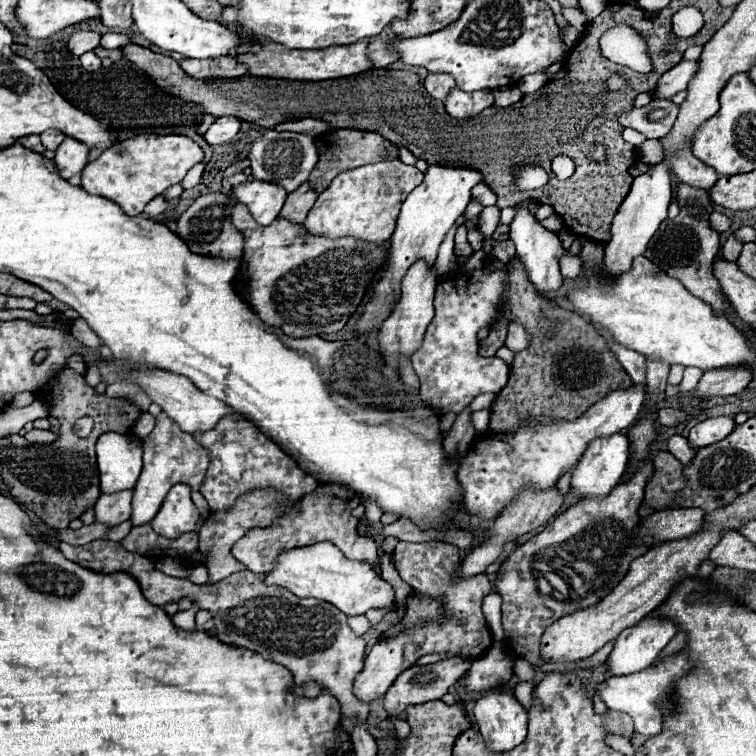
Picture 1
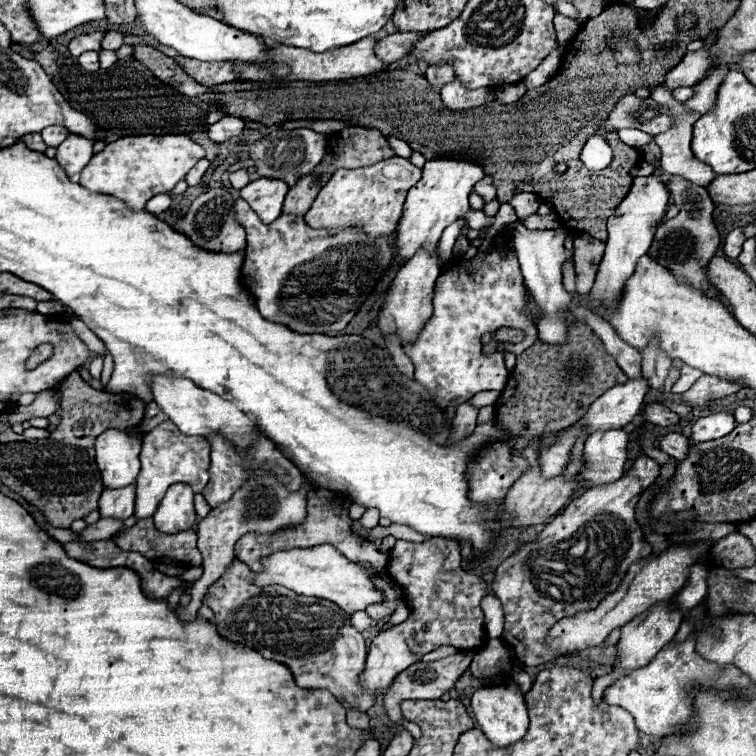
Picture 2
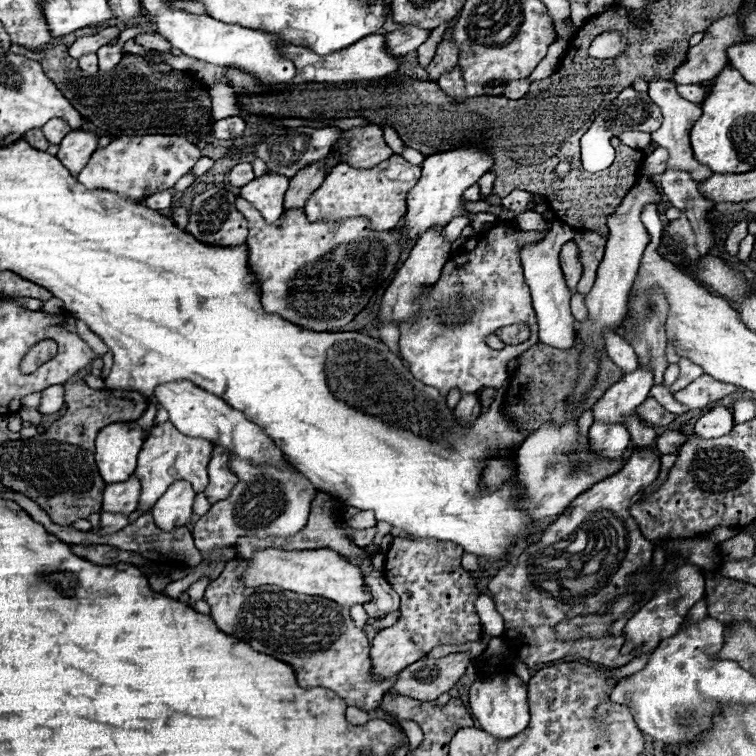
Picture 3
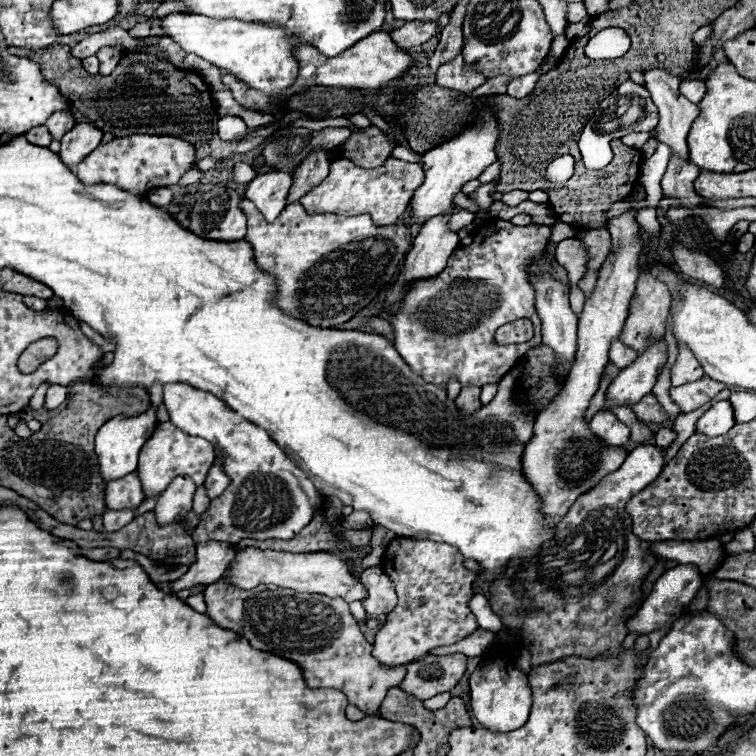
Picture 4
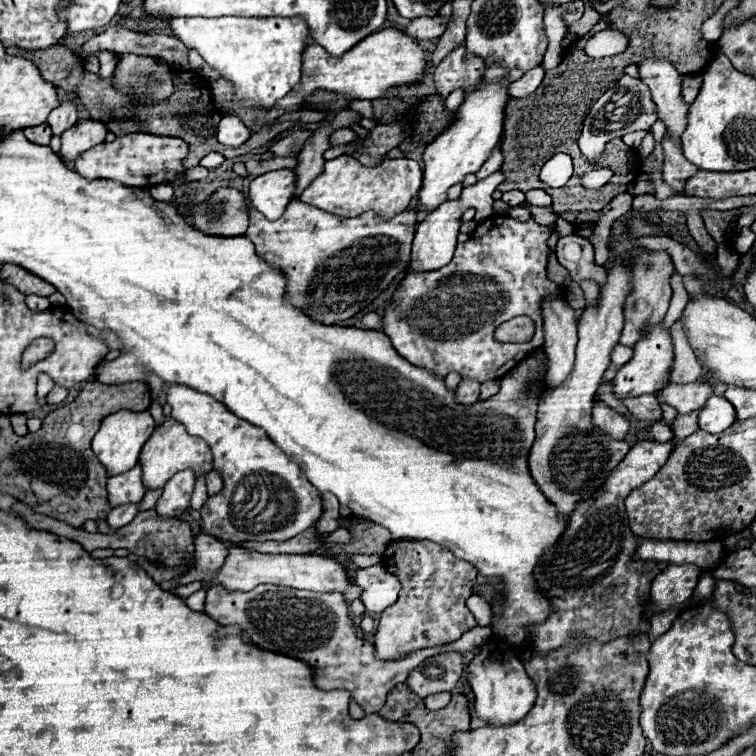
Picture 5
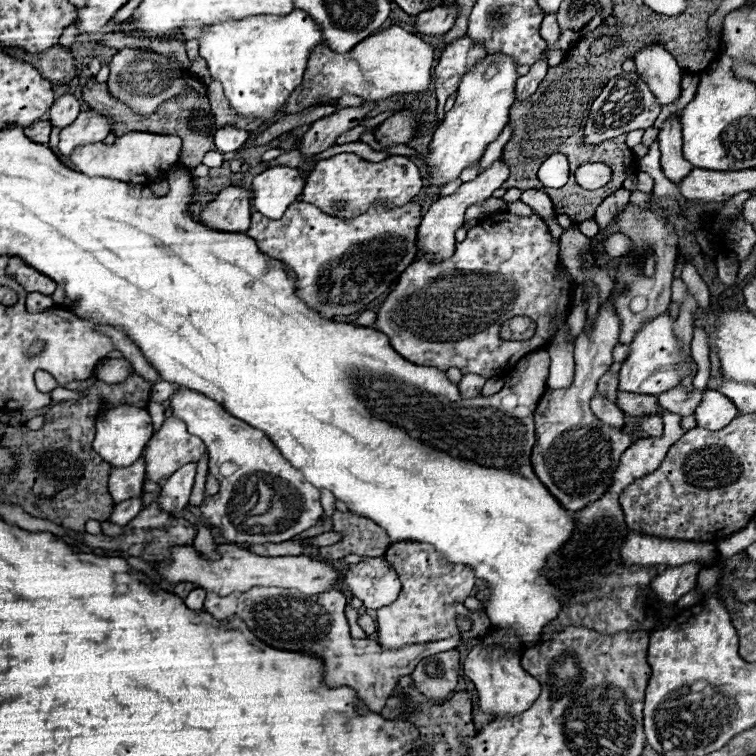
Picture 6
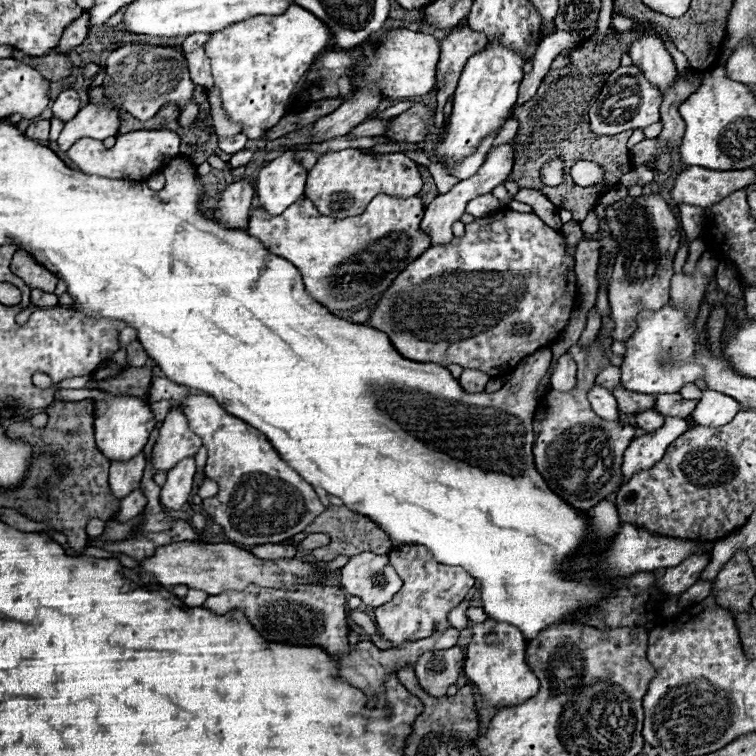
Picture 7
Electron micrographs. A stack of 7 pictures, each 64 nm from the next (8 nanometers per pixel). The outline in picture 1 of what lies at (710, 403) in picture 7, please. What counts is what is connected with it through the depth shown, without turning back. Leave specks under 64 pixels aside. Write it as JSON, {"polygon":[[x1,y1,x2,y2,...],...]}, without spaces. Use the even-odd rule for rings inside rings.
{"polygon":[[716,416,716,418,708,418,698,422,692,430,690,430,690,446,692,448,700,448,700,446,708,446,710,442,720,442,722,438,726,438,732,430,736,428,734,418,730,416]]}

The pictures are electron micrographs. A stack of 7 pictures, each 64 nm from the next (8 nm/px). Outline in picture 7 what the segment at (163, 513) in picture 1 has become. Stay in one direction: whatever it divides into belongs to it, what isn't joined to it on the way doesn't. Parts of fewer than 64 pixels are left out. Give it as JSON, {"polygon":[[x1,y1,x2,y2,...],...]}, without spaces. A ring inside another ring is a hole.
{"polygon":[[184,458,180,460,168,474,166,474,166,484,162,486,162,494,160,494,160,502,170,508,170,510,178,510,186,504,188,494,192,490,192,480,194,480,194,472,196,472,196,464,194,458]]}

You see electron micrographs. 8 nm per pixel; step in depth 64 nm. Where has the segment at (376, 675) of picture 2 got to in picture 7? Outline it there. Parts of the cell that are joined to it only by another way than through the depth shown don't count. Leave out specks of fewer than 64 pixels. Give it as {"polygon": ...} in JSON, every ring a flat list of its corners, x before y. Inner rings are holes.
{"polygon":[[424,546,392,548,390,562,404,580,404,586,390,602,376,608,376,624,380,634,394,644,402,644,406,640,428,638,434,634,434,630,446,630,446,626,450,626,448,612,466,598,474,586,474,578,458,566,444,566,434,562,432,554]]}

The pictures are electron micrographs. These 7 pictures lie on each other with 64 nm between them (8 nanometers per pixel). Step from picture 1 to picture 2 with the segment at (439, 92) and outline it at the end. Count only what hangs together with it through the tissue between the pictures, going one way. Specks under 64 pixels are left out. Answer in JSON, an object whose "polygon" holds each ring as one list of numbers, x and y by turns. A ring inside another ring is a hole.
{"polygon":[[440,62,436,66,428,66,426,70,426,80,434,86,434,90,440,90,442,82,450,82,450,78,454,78,454,68,450,62]]}

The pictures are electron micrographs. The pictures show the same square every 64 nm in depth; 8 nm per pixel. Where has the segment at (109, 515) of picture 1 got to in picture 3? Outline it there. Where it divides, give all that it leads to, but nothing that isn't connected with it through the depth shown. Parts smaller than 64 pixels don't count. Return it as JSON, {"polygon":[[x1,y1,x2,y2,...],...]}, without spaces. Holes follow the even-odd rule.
{"polygon":[[132,476,126,482,116,482,116,484,106,484,104,488,104,502,102,510,104,512,122,512,130,514,136,510,140,498,140,482]]}

